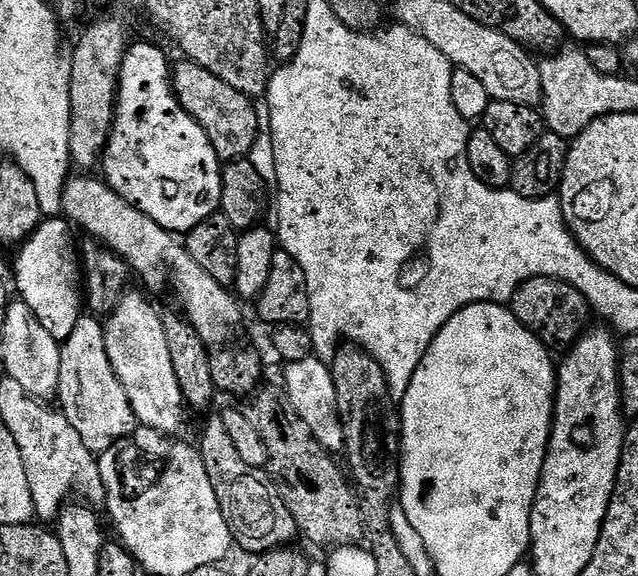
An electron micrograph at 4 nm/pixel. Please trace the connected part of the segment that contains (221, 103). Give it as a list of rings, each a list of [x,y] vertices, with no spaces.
[[[181,58],[178,64],[176,61],[172,65],[171,79],[177,101],[191,118],[195,118],[195,122],[199,122],[199,126],[203,126],[218,160],[228,162],[246,159],[250,155],[249,151],[257,144],[257,112],[253,109],[254,101],[239,94],[235,86],[227,86],[223,78],[215,78],[211,70],[203,70],[203,66],[188,58]]]

